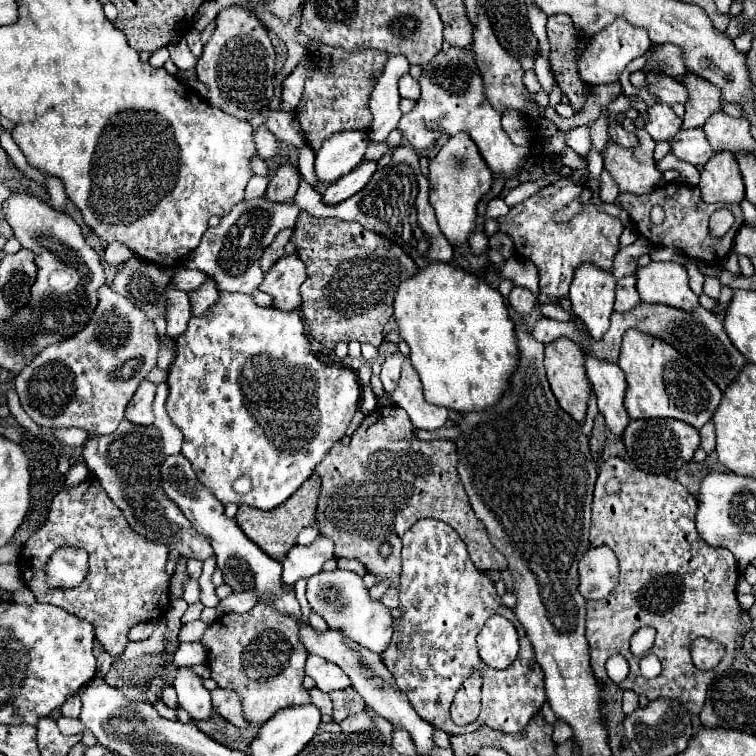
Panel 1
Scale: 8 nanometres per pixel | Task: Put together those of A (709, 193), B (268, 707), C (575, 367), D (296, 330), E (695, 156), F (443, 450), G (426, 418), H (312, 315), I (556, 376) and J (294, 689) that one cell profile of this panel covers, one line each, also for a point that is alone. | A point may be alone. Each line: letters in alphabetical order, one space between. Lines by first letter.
A
B J
C I
D
E
F
G
H

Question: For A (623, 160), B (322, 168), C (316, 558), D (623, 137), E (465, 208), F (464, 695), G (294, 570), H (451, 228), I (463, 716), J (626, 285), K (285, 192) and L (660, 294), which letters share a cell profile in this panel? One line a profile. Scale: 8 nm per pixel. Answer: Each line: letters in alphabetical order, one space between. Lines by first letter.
A
B
C G
D
E H
F I
J
K
L

